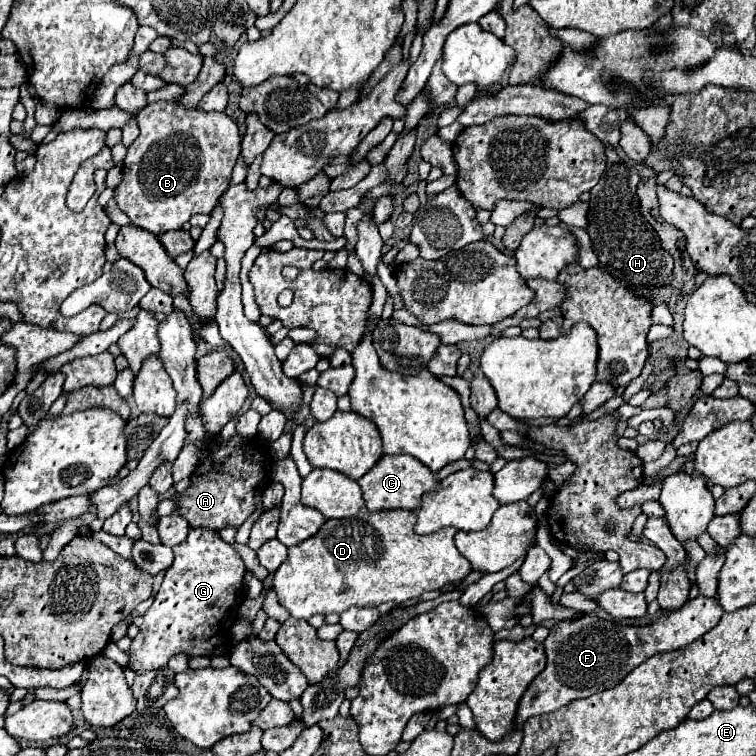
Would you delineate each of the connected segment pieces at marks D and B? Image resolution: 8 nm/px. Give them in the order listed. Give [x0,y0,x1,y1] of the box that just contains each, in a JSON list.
[[273,511,469,619],[115,101,239,235]]

